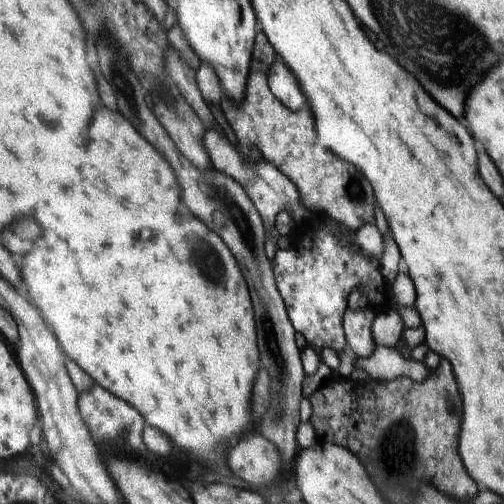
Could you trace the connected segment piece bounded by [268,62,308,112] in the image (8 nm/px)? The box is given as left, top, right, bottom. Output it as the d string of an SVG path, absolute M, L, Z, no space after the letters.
M274 62L274 66L270 66L268 88L284 106L294 112L302 109L302 104L308 102L306 94L300 90L300 84L296 82L296 76L282 62Z

